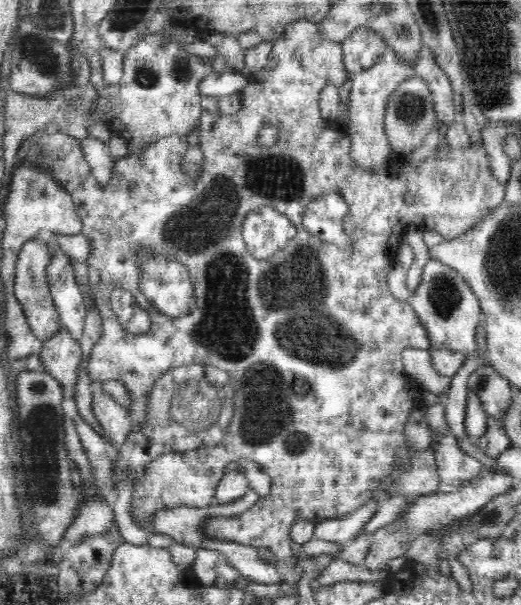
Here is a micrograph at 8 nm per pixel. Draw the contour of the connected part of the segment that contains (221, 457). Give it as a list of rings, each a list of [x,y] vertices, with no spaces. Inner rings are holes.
[[[297,20],[297,21],[293,21],[293,22],[289,23],[289,25],[287,25],[287,27],[285,27],[285,31],[283,32],[281,37],[279,37],[277,40],[274,41],[273,51],[271,51],[271,55],[269,55],[269,61],[267,61],[267,65],[265,65],[265,67],[263,67],[264,69],[262,71],[257,71],[255,74],[252,74],[250,77],[247,77],[247,86],[241,92],[242,98],[243,98],[241,109],[239,109],[239,111],[237,113],[234,113],[233,115],[227,115],[227,117],[225,117],[225,118],[218,117],[217,121],[214,123],[214,126],[208,132],[201,130],[198,145],[202,149],[202,153],[204,155],[204,162],[202,163],[202,170],[200,172],[199,177],[192,180],[192,179],[188,178],[185,174],[182,173],[180,165],[181,165],[181,160],[183,159],[184,153],[185,153],[185,151],[187,151],[187,147],[189,146],[188,145],[188,136],[187,136],[188,133],[193,133],[193,131],[195,131],[195,129],[200,129],[199,128],[199,125],[200,125],[199,118],[200,118],[200,115],[203,115],[203,107],[200,106],[200,90],[199,90],[200,81],[203,78],[206,78],[206,75],[209,75],[211,72],[217,70],[219,67],[221,67],[225,70],[230,70],[232,72],[242,73],[243,69],[244,69],[244,65],[245,65],[245,63],[244,63],[244,51],[245,51],[245,49],[244,49],[244,47],[241,47],[236,36],[225,35],[225,34],[220,34],[220,33],[214,32],[214,33],[211,33],[211,35],[204,37],[203,40],[207,43],[211,43],[211,45],[214,45],[216,47],[216,49],[218,50],[218,53],[217,53],[218,61],[215,62],[215,61],[212,61],[212,60],[209,60],[206,58],[200,58],[199,56],[197,56],[195,54],[189,54],[189,52],[183,50],[183,43],[179,42],[179,38],[177,38],[177,34],[175,34],[175,33],[177,33],[177,29],[179,29],[179,26],[166,23],[166,25],[164,25],[163,30],[160,30],[158,32],[152,32],[152,33],[148,32],[148,33],[142,35],[141,39],[138,38],[137,43],[134,43],[123,54],[124,74],[123,74],[123,79],[121,79],[121,82],[117,83],[117,84],[109,84],[109,85],[107,85],[105,90],[97,92],[97,94],[98,94],[98,108],[97,108],[98,114],[100,115],[100,117],[102,119],[104,119],[104,123],[114,133],[114,135],[117,135],[117,136],[123,138],[128,143],[128,146],[130,147],[130,151],[132,152],[131,154],[127,154],[127,155],[123,156],[122,158],[118,158],[117,161],[114,163],[113,178],[111,178],[111,181],[109,183],[107,183],[107,187],[101,187],[98,184],[98,181],[95,179],[95,174],[92,174],[92,171],[90,170],[90,165],[87,163],[87,160],[85,159],[82,147],[80,146],[81,141],[80,141],[80,139],[77,139],[75,137],[71,137],[69,135],[63,135],[62,133],[46,133],[45,131],[42,131],[41,133],[37,133],[34,137],[31,137],[26,143],[23,143],[23,146],[19,150],[19,156],[22,156],[22,159],[25,160],[25,162],[29,162],[29,164],[35,164],[35,166],[39,166],[39,168],[43,168],[43,170],[47,170],[47,172],[51,172],[51,176],[53,176],[53,179],[55,179],[55,182],[57,182],[57,183],[59,183],[59,185],[63,186],[65,188],[65,190],[67,190],[72,195],[73,201],[75,202],[75,205],[77,208],[77,213],[79,214],[80,221],[81,221],[82,227],[83,227],[83,230],[81,231],[81,233],[83,235],[87,236],[88,238],[90,238],[90,240],[91,240],[91,253],[89,253],[89,257],[87,257],[86,264],[87,264],[87,267],[89,270],[89,282],[91,282],[91,289],[93,290],[93,293],[94,293],[94,300],[95,300],[96,309],[97,309],[97,312],[100,314],[101,335],[100,335],[99,339],[97,340],[97,343],[95,343],[95,345],[93,346],[93,349],[91,349],[89,357],[88,357],[88,362],[86,365],[87,375],[90,377],[90,380],[93,381],[93,383],[95,383],[96,386],[101,381],[109,381],[109,380],[117,380],[117,381],[123,382],[123,384],[125,384],[125,388],[127,388],[127,390],[129,390],[129,394],[131,394],[131,398],[133,398],[133,405],[131,405],[131,411],[129,411],[129,415],[130,415],[130,419],[133,421],[134,426],[138,426],[138,425],[142,426],[143,424],[146,423],[146,421],[149,421],[149,419],[147,417],[147,413],[146,413],[146,409],[148,406],[148,396],[147,395],[149,395],[150,391],[153,389],[153,386],[155,385],[155,382],[163,375],[163,373],[167,373],[167,371],[169,371],[170,369],[173,369],[173,367],[179,367],[181,365],[191,365],[191,363],[201,363],[201,364],[213,365],[215,367],[218,367],[219,369],[222,369],[224,372],[227,372],[229,374],[230,381],[233,381],[233,383],[231,383],[232,389],[234,391],[237,391],[237,393],[235,393],[237,396],[237,403],[234,406],[234,415],[233,415],[233,418],[231,420],[231,424],[229,425],[227,434],[223,437],[221,443],[216,444],[215,446],[200,448],[200,449],[192,450],[192,451],[165,453],[165,454],[155,458],[153,461],[151,461],[151,463],[148,463],[144,467],[145,477],[143,477],[143,479],[139,479],[139,483],[137,483],[137,485],[134,485],[134,492],[132,493],[132,501],[130,503],[130,507],[131,507],[130,508],[130,514],[131,514],[133,522],[138,527],[141,527],[144,531],[147,532],[148,531],[148,525],[150,524],[150,521],[152,520],[153,514],[156,511],[159,511],[162,509],[169,509],[169,508],[177,507],[177,506],[187,506],[187,507],[194,507],[194,508],[207,507],[208,505],[211,505],[214,503],[216,488],[219,486],[219,483],[221,482],[221,478],[223,478],[223,473],[225,472],[225,470],[229,467],[229,465],[231,463],[237,462],[238,460],[241,460],[241,459],[249,459],[251,461],[255,461],[260,466],[261,470],[263,470],[265,473],[267,473],[267,475],[269,475],[269,478],[271,479],[271,482],[272,482],[272,493],[267,498],[261,498],[260,497],[259,501],[257,501],[257,503],[255,503],[255,505],[253,505],[253,507],[251,507],[251,509],[247,509],[247,511],[243,512],[241,515],[238,515],[237,517],[234,517],[234,518],[224,518],[224,517],[207,518],[206,522],[202,525],[202,528],[200,529],[200,531],[202,532],[202,535],[204,535],[204,537],[207,540],[210,540],[211,542],[215,541],[215,540],[233,541],[233,542],[237,542],[238,544],[242,544],[243,547],[251,547],[251,548],[266,547],[266,548],[269,548],[270,552],[274,556],[274,562],[276,563],[277,568],[279,568],[279,572],[281,572],[281,576],[283,576],[283,579],[281,579],[281,583],[284,582],[286,585],[289,585],[289,587],[292,586],[292,587],[296,588],[297,582],[299,581],[301,575],[304,573],[303,568],[299,568],[299,566],[297,566],[297,563],[299,563],[299,560],[300,560],[299,557],[297,557],[297,555],[294,555],[293,549],[291,549],[292,539],[290,538],[290,529],[291,529],[291,525],[293,525],[293,522],[297,518],[305,519],[305,520],[311,521],[311,522],[312,521],[323,521],[326,519],[341,519],[342,517],[349,515],[349,513],[353,513],[353,511],[355,511],[356,509],[359,509],[359,507],[361,507],[369,499],[375,499],[375,500],[383,501],[384,499],[387,499],[387,497],[389,497],[389,495],[405,495],[411,499],[415,499],[415,497],[421,496],[422,494],[435,493],[436,490],[438,489],[438,486],[440,484],[440,478],[439,478],[439,474],[437,471],[437,465],[436,465],[436,460],[435,460],[436,449],[429,448],[427,450],[420,450],[418,452],[418,454],[413,454],[412,448],[409,447],[409,445],[407,444],[407,439],[405,439],[403,436],[403,429],[405,427],[405,423],[407,423],[407,419],[409,419],[409,415],[411,415],[410,411],[413,410],[413,407],[415,407],[415,401],[413,401],[413,395],[414,394],[416,395],[419,392],[423,391],[423,388],[415,380],[412,380],[411,377],[409,377],[406,374],[406,371],[404,368],[404,363],[402,362],[401,352],[407,348],[417,348],[417,349],[427,350],[430,347],[429,336],[427,335],[427,330],[425,329],[425,327],[423,327],[423,324],[419,321],[419,318],[414,314],[413,308],[407,302],[397,300],[397,299],[395,299],[395,297],[393,297],[393,295],[391,295],[389,288],[387,288],[387,278],[386,277],[387,277],[388,271],[390,270],[390,267],[396,263],[396,253],[398,250],[398,246],[403,242],[404,232],[409,225],[411,225],[411,224],[417,225],[417,227],[419,227],[422,230],[438,231],[441,234],[441,236],[443,236],[444,240],[450,240],[450,239],[459,237],[460,235],[463,235],[463,234],[466,234],[467,232],[470,232],[477,224],[481,223],[481,221],[483,221],[483,219],[487,218],[487,216],[490,214],[489,212],[491,210],[495,209],[497,206],[499,206],[501,203],[504,202],[505,186],[501,185],[499,180],[497,180],[497,177],[495,177],[495,175],[491,174],[491,168],[489,168],[489,159],[490,158],[489,158],[489,156],[487,156],[487,152],[485,152],[485,146],[483,144],[479,144],[479,142],[473,142],[473,140],[471,140],[471,136],[469,136],[469,134],[467,134],[467,130],[466,130],[465,125],[463,124],[463,121],[459,118],[456,118],[453,122],[451,122],[446,127],[446,129],[444,131],[445,142],[447,142],[447,147],[448,147],[448,160],[445,160],[445,158],[441,158],[441,157],[443,157],[443,154],[441,154],[441,150],[439,150],[438,152],[436,152],[434,154],[436,156],[428,157],[424,161],[418,163],[417,166],[413,167],[413,166],[409,166],[406,163],[406,156],[404,157],[401,154],[401,152],[396,152],[393,155],[393,158],[390,160],[390,162],[387,163],[387,165],[388,165],[387,168],[383,168],[383,166],[380,166],[380,167],[375,167],[375,169],[370,170],[370,171],[365,171],[364,169],[362,169],[362,167],[350,156],[350,149],[351,149],[350,136],[347,136],[346,133],[343,134],[343,132],[338,133],[337,131],[339,131],[339,129],[337,129],[337,127],[335,127],[335,125],[327,125],[327,123],[325,123],[325,118],[320,114],[319,94],[321,93],[322,89],[327,87],[328,85],[333,85],[335,87],[341,88],[341,85],[343,85],[343,83],[347,83],[347,79],[350,78],[350,74],[346,71],[346,67],[344,66],[342,46],[338,43],[335,43],[335,42],[325,38],[325,36],[323,36],[323,34],[319,34],[319,27],[318,27],[317,23],[307,21],[307,20]],[[163,39],[175,39],[175,43],[179,43],[179,51],[183,51],[183,53],[185,53],[185,55],[187,55],[187,59],[185,59],[185,65],[187,65],[187,69],[189,69],[189,71],[191,71],[191,73],[193,73],[193,77],[189,77],[189,73],[185,73],[185,75],[183,75],[183,73],[173,73],[173,57],[169,57],[169,53],[165,53],[165,49],[167,49],[167,47],[171,47],[171,49],[173,49],[173,45],[163,45],[163,43],[165,43],[165,41],[163,41]],[[266,124],[272,124],[273,127],[276,127],[278,129],[277,141],[271,147],[259,146],[259,142],[257,142],[257,135],[259,135],[259,131],[261,131],[261,129],[263,129],[263,127],[265,127]],[[327,192],[335,192],[335,193],[339,194],[345,200],[345,202],[347,202],[347,204],[349,204],[348,218],[346,218],[344,220],[345,223],[343,223],[343,225],[347,231],[347,234],[349,234],[349,236],[351,236],[351,238],[353,238],[353,245],[351,245],[351,247],[349,247],[348,249],[339,249],[336,245],[331,245],[330,243],[325,243],[324,241],[321,241],[320,239],[313,237],[303,227],[303,224],[302,224],[303,223],[303,215],[305,215],[305,210],[306,210],[307,204],[310,201],[313,201],[314,199],[321,197],[323,194],[326,194]],[[409,193],[410,193],[410,196],[413,197],[413,203],[411,206],[407,205],[407,202],[405,202],[405,198],[403,198],[405,195],[409,195]],[[263,206],[269,206],[269,207],[275,208],[275,210],[277,210],[279,213],[282,213],[283,216],[286,216],[290,220],[290,223],[295,225],[296,235],[288,241],[286,249],[278,250],[277,253],[273,257],[267,258],[267,259],[257,259],[256,257],[253,257],[248,252],[244,237],[241,234],[241,226],[245,222],[245,219],[249,213],[251,213],[253,210],[255,210],[257,208],[261,208]],[[117,288],[125,289],[125,290],[131,292],[131,294],[133,294],[133,296],[135,296],[135,300],[137,300],[137,303],[139,304],[139,306],[141,306],[141,308],[143,308],[143,310],[149,312],[149,316],[151,316],[151,320],[153,320],[153,325],[151,325],[151,331],[148,334],[131,335],[130,333],[127,333],[125,331],[125,328],[121,325],[121,322],[117,319],[117,316],[115,315],[115,313],[113,313],[113,310],[111,309],[111,304],[109,303],[109,300],[108,300],[110,298],[111,292]],[[243,383],[245,383],[245,391],[241,391],[241,393],[239,393],[239,387],[241,387],[241,385],[243,385]],[[395,469],[399,469],[399,474],[398,474],[398,477],[397,477],[395,483],[393,485],[391,485],[391,487],[389,487],[389,489],[381,490],[380,487],[381,487],[381,483],[383,483],[383,479],[385,479],[385,477],[389,477],[391,475],[391,473],[393,473],[393,471],[395,471]]]

